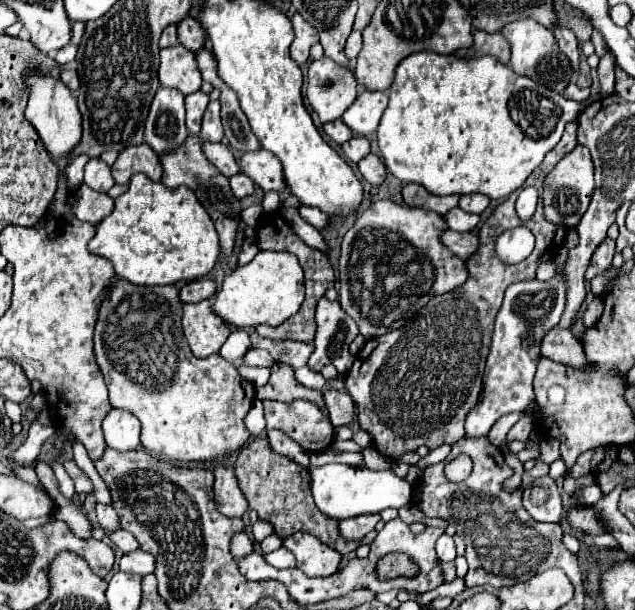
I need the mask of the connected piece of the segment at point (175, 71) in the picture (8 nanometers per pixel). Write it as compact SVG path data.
M173 46L161 50L161 66L159 66L159 82L161 86L173 86L181 90L185 96L197 92L201 88L201 72L195 60L195 54L185 50L185 46Z

